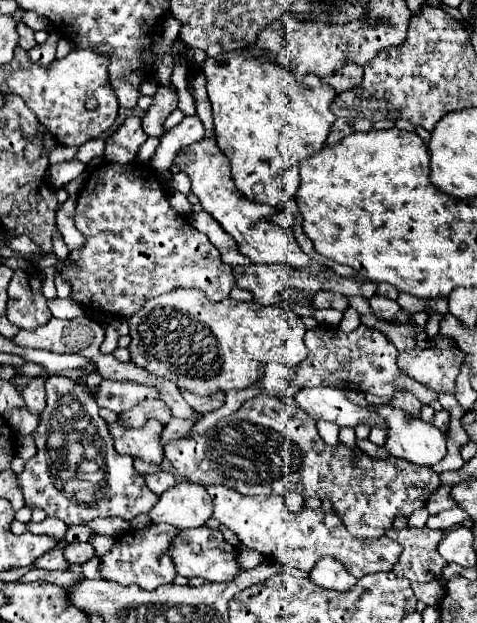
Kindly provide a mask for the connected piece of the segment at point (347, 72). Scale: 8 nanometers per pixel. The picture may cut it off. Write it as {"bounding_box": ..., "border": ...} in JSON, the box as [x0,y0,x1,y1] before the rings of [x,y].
{"bounding_box":[322,62,362,94],"border":[[[346,62],[346,66],[342,66],[342,70],[338,70],[338,74],[322,78],[322,82],[334,86],[334,90],[338,94],[358,86],[360,80],[362,80],[362,66],[354,66],[354,62]]]}

